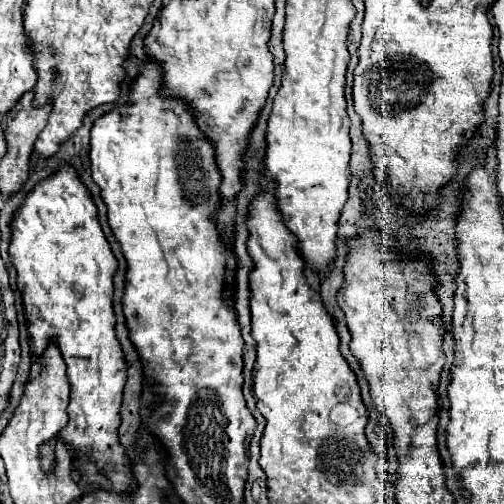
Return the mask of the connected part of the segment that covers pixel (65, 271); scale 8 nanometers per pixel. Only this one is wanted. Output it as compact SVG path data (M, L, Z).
M59 167L57 171L53 171L47 179L43 179L41 183L37 183L33 187L33 191L29 191L21 203L21 207L15 211L13 219L11 219L11 243L9 243L9 257L13 267L17 269L17 287L23 295L23 305L25 305L25 313L27 313L27 321L29 321L29 335L33 339L33 347L35 353L41 355L43 349L47 347L49 339L55 337L57 345L66 364L66 375L71 383L71 401L69 401L69 423L67 427L59 433L63 441L71 443L81 459L87 459L95 465L81 465L81 487L85 489L111 489L111 491L129 491L131 489L131 481L133 481L133 473L129 471L131 467L131 457L127 453L127 449L123 449L117 441L117 427L119 427L119 407L121 407L121 395L123 395L123 387L125 387L125 379L127 379L127 363L123 359L123 351L121 351L121 343L115 335L115 311L113 311L113 275L117 271L117 259L109 247L109 241L99 225L99 215L97 215L97 205L93 201L93 195L89 193L89 189L83 185L81 179L77 179L77 171L73 171L73 167Z

